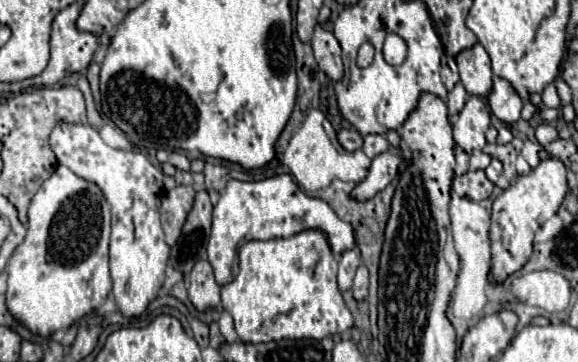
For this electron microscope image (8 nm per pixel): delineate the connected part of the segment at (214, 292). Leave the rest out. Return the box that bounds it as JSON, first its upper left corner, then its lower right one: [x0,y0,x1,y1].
[188,259,220,311]

